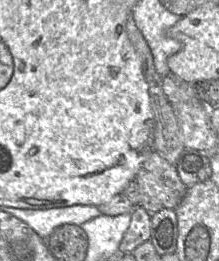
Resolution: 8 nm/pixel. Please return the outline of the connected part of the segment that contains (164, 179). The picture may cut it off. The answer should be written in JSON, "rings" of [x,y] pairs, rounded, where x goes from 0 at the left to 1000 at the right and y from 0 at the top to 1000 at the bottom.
{"rings":[[[703,579],[648,625],[607,690],[635,716],[635,789],[680,816],[749,797],[799,801],[854,728],[804,632]]]}

